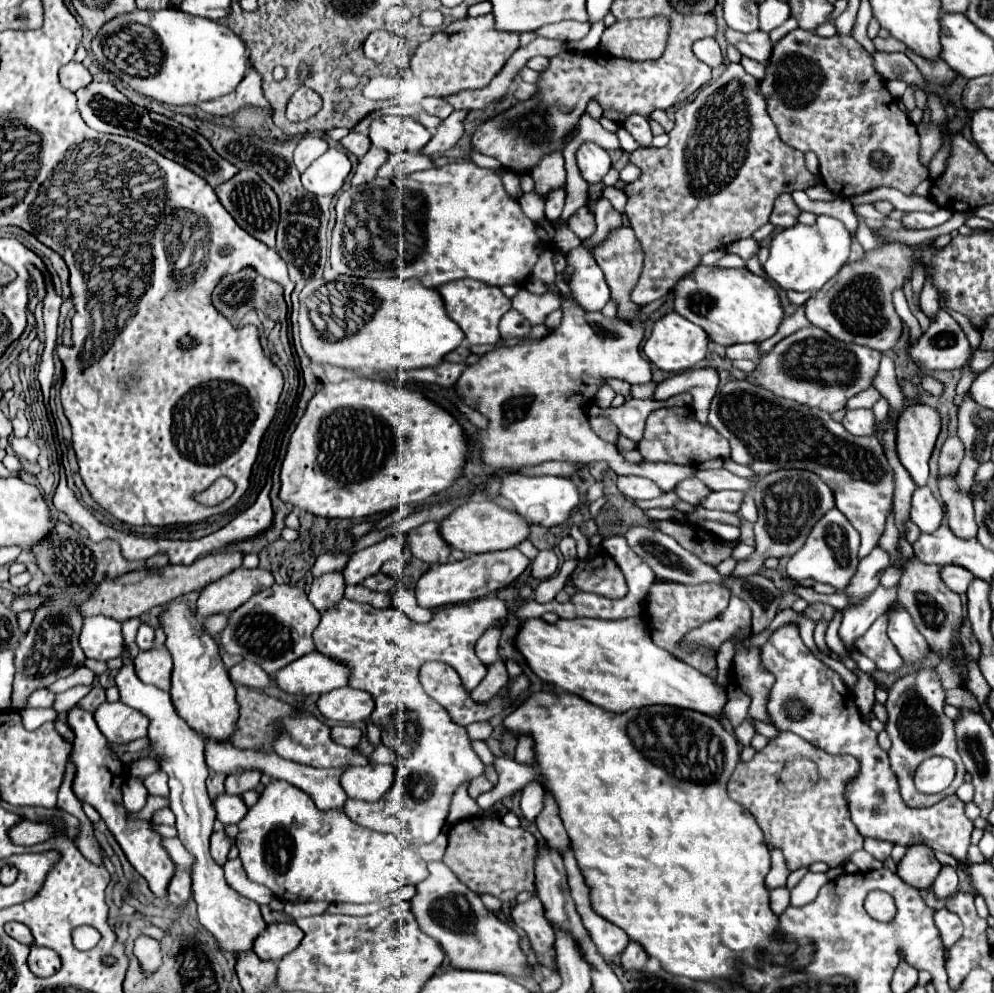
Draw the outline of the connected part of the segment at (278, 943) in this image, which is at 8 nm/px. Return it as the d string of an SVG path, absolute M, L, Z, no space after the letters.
M287 922L269 924L267 930L255 940L253 952L263 960L281 960L287 952L293 952L299 946L299 940L303 940L299 926Z

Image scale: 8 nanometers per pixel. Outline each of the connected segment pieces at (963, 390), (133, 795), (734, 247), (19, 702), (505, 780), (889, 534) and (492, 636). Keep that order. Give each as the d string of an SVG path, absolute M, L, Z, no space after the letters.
M973 350L971 351L971 356L969 357L969 360L967 360L967 362L961 368L962 376L961 376L961 379L956 386L956 390L955 390L956 395L955 395L955 398L954 398L954 404L956 404L957 406L959 406L960 402L963 401L965 394L968 392L973 380L977 377L977 374L978 374L978 373L975 374L970 367L970 361L971 361L972 355L973 355Z
M129 778L123 784L123 804L129 812L139 812L145 806L145 786L141 782L137 782L135 778Z
M752 237L735 241L732 244L730 244L729 247L727 246L727 251L731 253L734 254L745 253L746 262L747 260L749 260L749 258L751 258L751 256L757 254L759 249L760 249L759 243Z
M55 520L53 534L47 540L43 540L43 544L37 544L31 548L39 568L45 572L45 578L55 590L51 590L53 598L35 612L35 618L27 636L19 642L15 650L15 668L17 668L15 682L13 682L15 710L21 710L25 706L27 696L31 692L45 688L55 680L65 678L73 674L77 668L85 666L87 658L79 648L79 632L81 632L83 618L75 606L87 600L103 578L121 576L135 568L135 562L129 562L121 556L117 542L109 542L109 544L113 544L113 548L107 552L101 552L101 544L93 542L83 532L77 532L69 524Z
M497 758L493 762L497 774L499 774L499 782L493 790L481 794L477 798L477 804L483 812L487 812L487 808L491 808L493 804L497 804L501 798L509 796L509 794L515 794L517 790L521 790L527 782L531 780L537 780L535 776L535 768L531 770L529 766L517 766L515 760L503 760L503 758Z
M893 514L889 516L889 520L887 520L887 528L885 528L885 534L881 536L881 540L879 540L879 546L881 548L885 548L889 554L891 554L891 562L899 562L899 554L897 554L897 538L899 538L899 532L897 532L897 528L893 526Z
M497 624L497 626L489 628L489 630L487 630L479 640L477 640L477 644L475 644L475 652L477 652L477 656L479 656L479 658L481 658L481 662L483 662L483 664L487 664L487 666L499 660L497 646L499 646L501 630L503 630L503 626L501 626L501 624Z

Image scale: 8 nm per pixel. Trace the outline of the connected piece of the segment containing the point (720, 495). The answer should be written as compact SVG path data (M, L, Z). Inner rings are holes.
M721 490L721 492L713 492L709 494L709 498L703 502L705 508L711 510L723 510L723 512L739 512L741 504L743 504L745 492L737 492L737 490Z

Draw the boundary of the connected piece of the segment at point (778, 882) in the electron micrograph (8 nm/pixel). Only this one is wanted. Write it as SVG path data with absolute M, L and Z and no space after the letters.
M773 848L773 850L771 850L771 870L769 870L769 874L765 876L767 888L773 890L773 888L777 888L777 886L783 886L785 880L787 880L787 876L789 876L787 860L785 860L785 856L783 856L781 850Z

